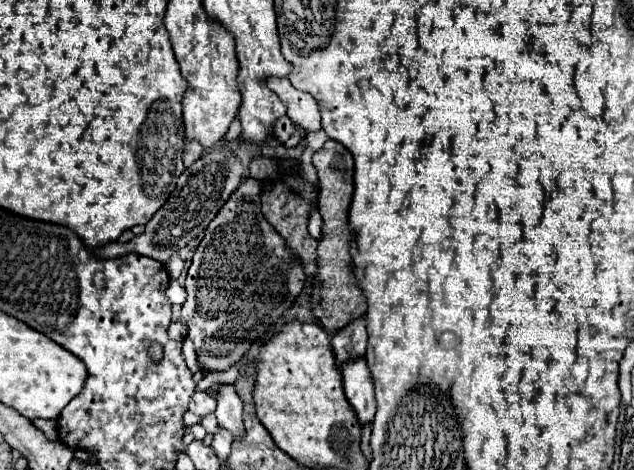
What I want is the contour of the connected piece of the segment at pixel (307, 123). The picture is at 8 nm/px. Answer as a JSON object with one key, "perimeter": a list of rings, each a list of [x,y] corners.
{"perimeter":[[[268,77],[268,87],[280,97],[280,101],[288,109],[288,117],[302,127],[304,131],[318,131],[320,129],[320,111],[310,97],[310,93],[298,91],[294,85],[290,85],[288,79],[278,79],[278,77]]]}

